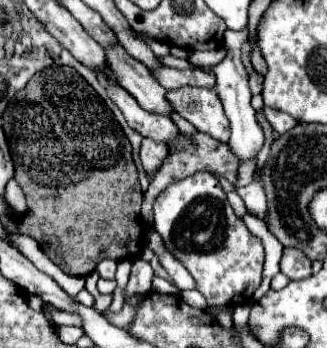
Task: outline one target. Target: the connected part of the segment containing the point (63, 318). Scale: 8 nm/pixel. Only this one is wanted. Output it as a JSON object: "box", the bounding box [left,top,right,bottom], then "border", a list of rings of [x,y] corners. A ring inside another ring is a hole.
{"box":[43,303,81,327],"border":[[[43,303],[43,311],[49,311],[51,313],[51,319],[55,323],[55,327],[59,325],[77,325],[81,327],[81,319],[77,315],[69,315],[69,313],[63,313],[63,311],[57,311],[53,305],[49,303]]]}

